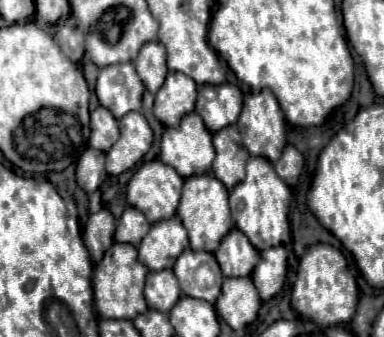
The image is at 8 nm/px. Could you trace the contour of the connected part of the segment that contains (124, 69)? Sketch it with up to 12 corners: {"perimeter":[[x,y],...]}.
{"perimeter":[[132,63],[100,69],[96,97],[116,119],[140,111],[146,87]]}

